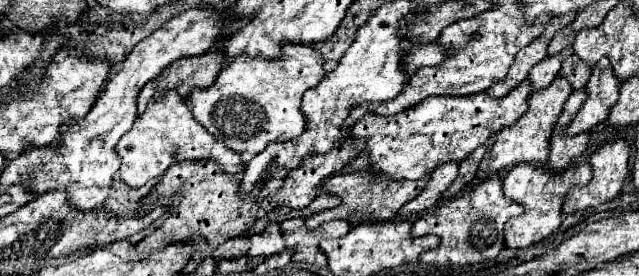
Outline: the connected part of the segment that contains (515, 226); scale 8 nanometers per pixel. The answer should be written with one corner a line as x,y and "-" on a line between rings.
587,162
577,164
573,168
567,168
563,172
551,172
545,170
541,166
529,166
529,164
521,164
509,170
509,174
503,180
503,192
509,200
519,202
525,210
521,216
511,218
505,226
505,248
511,250
523,250
529,248
537,242
541,242
543,238
551,236
553,232
557,232
559,224
561,224
561,206
563,200
567,196
567,190
575,188
575,186
587,186
591,182
591,166

